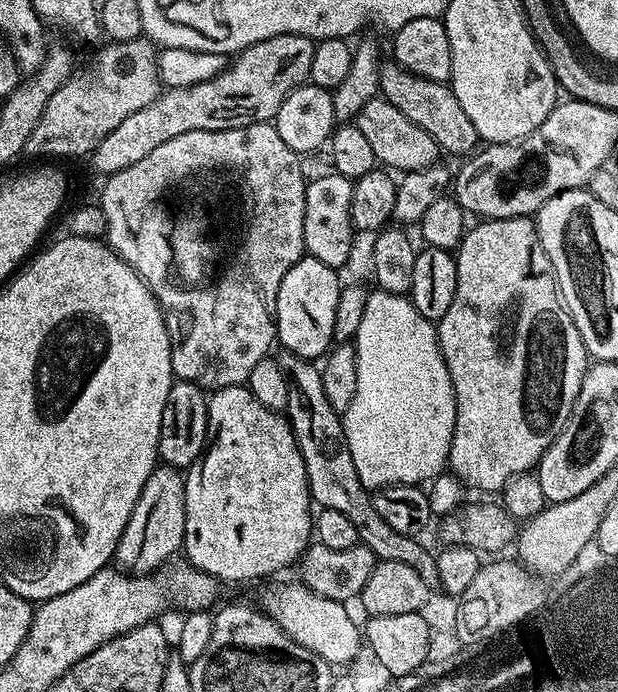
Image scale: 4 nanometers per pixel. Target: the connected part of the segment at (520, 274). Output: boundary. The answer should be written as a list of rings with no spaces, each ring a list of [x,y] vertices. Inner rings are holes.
[[[519,216],[518,218],[506,218],[505,220],[485,219],[477,228],[469,227],[460,239],[459,248],[455,249],[456,258],[456,293],[454,302],[446,310],[444,317],[436,324],[436,337],[440,340],[440,353],[446,362],[446,370],[450,374],[450,382],[454,386],[454,398],[456,399],[456,425],[448,451],[447,467],[457,480],[467,483],[472,488],[481,488],[484,492],[499,493],[512,476],[520,472],[532,472],[539,465],[544,452],[552,443],[556,435],[562,430],[566,418],[570,418],[570,410],[574,406],[574,398],[582,386],[584,373],[590,367],[590,357],[584,349],[582,338],[572,321],[572,315],[564,307],[560,299],[560,290],[556,287],[556,275],[554,266],[546,254],[546,250],[540,241],[540,235],[536,233],[535,219]]]

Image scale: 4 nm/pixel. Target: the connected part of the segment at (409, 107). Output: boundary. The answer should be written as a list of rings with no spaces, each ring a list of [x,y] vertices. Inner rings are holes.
[[[384,62],[380,66],[380,96],[398,106],[398,110],[402,110],[402,114],[406,114],[406,118],[410,118],[414,126],[422,126],[422,130],[426,130],[426,134],[434,138],[441,153],[448,155],[449,152],[452,156],[464,158],[477,151],[478,137],[474,122],[466,118],[466,110],[462,110],[458,98],[447,83],[426,80],[406,71],[400,64]]]

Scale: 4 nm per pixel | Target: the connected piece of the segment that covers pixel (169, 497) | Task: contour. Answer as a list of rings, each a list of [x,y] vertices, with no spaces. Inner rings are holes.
[[[161,463],[150,474],[150,478],[146,478],[146,486],[142,486],[142,494],[138,494],[138,502],[130,514],[130,522],[126,522],[126,530],[122,530],[122,538],[116,547],[114,560],[123,571],[133,576],[155,573],[163,569],[160,567],[175,552],[181,551],[186,522],[184,477],[185,473],[181,469]]]

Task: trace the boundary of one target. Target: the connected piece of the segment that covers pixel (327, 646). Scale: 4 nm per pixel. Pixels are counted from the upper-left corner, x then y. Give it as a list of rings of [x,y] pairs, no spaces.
[[[299,582],[284,584],[268,596],[267,615],[271,616],[285,635],[298,646],[318,654],[329,666],[352,664],[360,652],[361,625],[352,621],[345,605],[338,600],[322,598]]]

